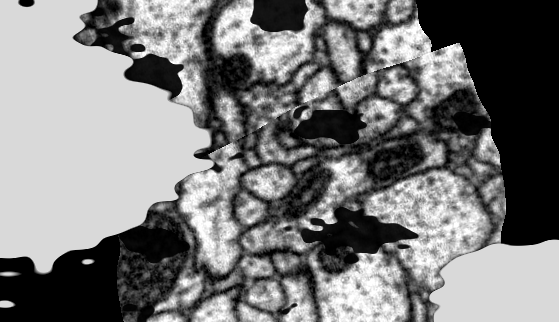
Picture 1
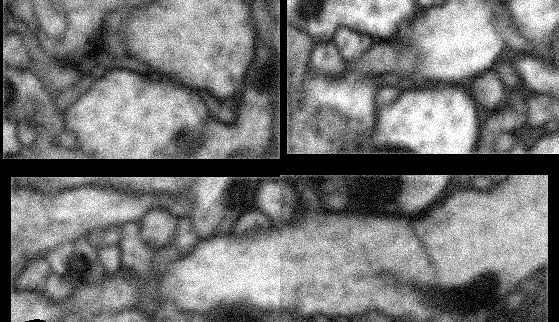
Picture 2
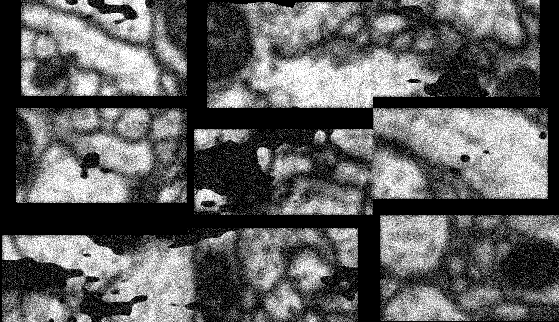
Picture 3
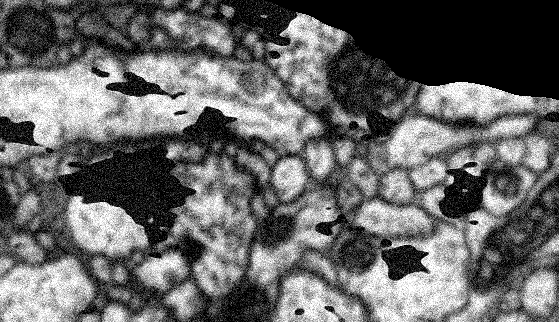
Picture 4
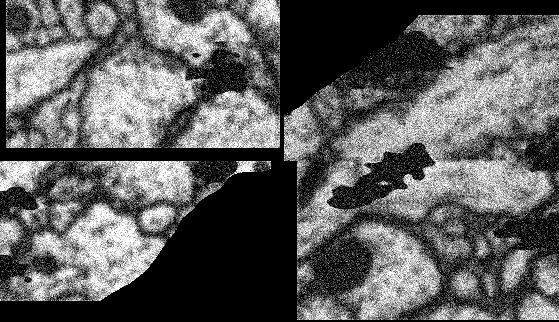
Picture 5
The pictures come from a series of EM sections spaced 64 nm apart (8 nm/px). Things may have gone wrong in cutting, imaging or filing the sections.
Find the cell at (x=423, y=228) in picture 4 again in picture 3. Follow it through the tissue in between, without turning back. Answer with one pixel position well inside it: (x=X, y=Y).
(x=105, y=149)

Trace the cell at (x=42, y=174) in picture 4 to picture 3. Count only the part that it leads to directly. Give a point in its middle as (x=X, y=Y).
(x=487, y=219)

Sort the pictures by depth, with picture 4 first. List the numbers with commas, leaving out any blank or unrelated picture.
4, 3, 1, 2, 5

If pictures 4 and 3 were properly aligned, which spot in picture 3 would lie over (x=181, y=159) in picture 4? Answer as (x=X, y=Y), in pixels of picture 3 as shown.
(x=362, y=179)

